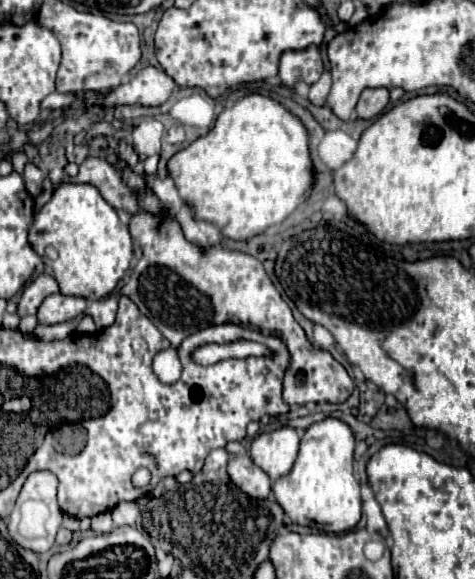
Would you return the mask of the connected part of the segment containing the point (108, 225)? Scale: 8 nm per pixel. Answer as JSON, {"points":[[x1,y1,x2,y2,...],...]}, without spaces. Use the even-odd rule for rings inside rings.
{"points":[[61,184,35,216,29,230,29,242,39,254,43,254,47,244,57,248,59,258,49,266,59,282,59,292,81,296,89,302,109,296,133,260,129,226,119,220,115,208,109,206,91,184]]}

